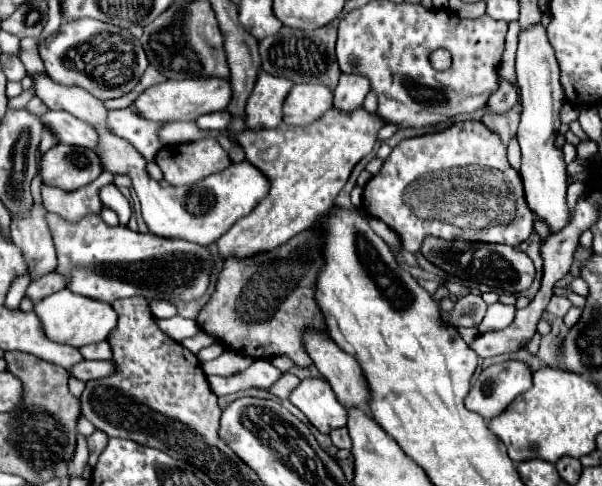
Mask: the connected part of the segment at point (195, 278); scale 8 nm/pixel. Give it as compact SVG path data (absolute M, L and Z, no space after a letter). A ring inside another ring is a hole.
M48 213L48 226L57 256L57 271L69 279L69 289L73 293L99 299L105 303L113 303L115 299L141 295L145 299L165 299L165 301L197 301L209 289L209 277L213 269L213 255L209 247L197 247L197 243L185 239L167 239L155 233L139 233L131 231L125 225L109 227L103 223L101 215L89 215L81 219L81 223L65 223L65 219Z

